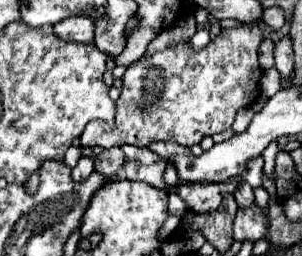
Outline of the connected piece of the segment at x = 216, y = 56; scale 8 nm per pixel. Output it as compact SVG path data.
M239 25L235 29L223 29L197 55L191 53L187 43L139 59L123 75L121 95L115 103L115 125L109 127L107 121L91 121L81 135L81 145L101 145L107 149L125 143L147 147L153 141L175 141L191 147L205 135L223 133L233 125L235 113L251 105L259 95L263 69L257 59L257 47L261 39L263 31L259 27Z

